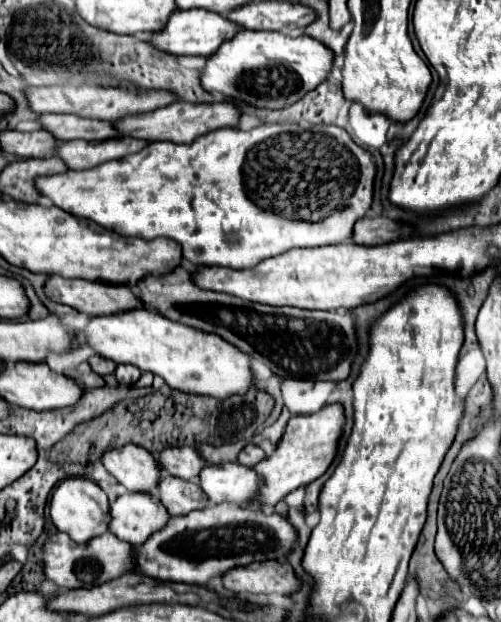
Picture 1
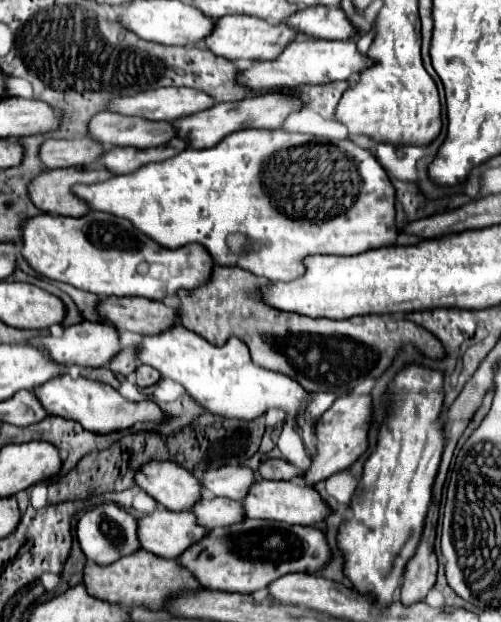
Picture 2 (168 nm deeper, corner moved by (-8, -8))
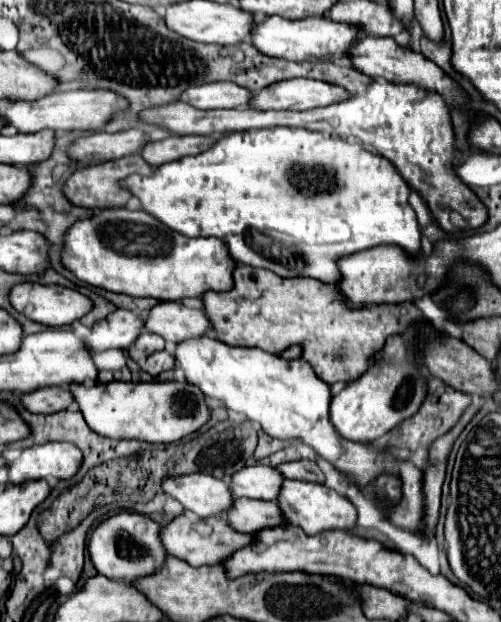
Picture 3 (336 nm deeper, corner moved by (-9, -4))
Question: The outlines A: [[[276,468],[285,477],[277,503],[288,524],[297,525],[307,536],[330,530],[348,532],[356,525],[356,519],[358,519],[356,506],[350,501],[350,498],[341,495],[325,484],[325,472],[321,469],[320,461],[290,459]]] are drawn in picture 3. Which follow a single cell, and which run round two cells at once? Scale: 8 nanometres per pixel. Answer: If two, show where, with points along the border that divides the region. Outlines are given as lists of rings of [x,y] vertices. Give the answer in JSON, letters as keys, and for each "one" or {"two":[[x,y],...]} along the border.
{"A":{"two":[[285,479],[299,479],[324,484]]}}

